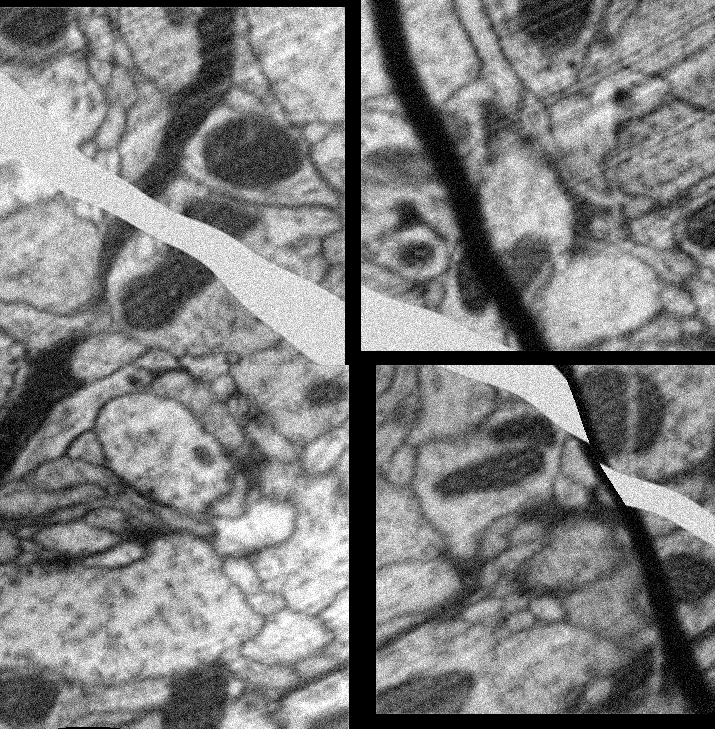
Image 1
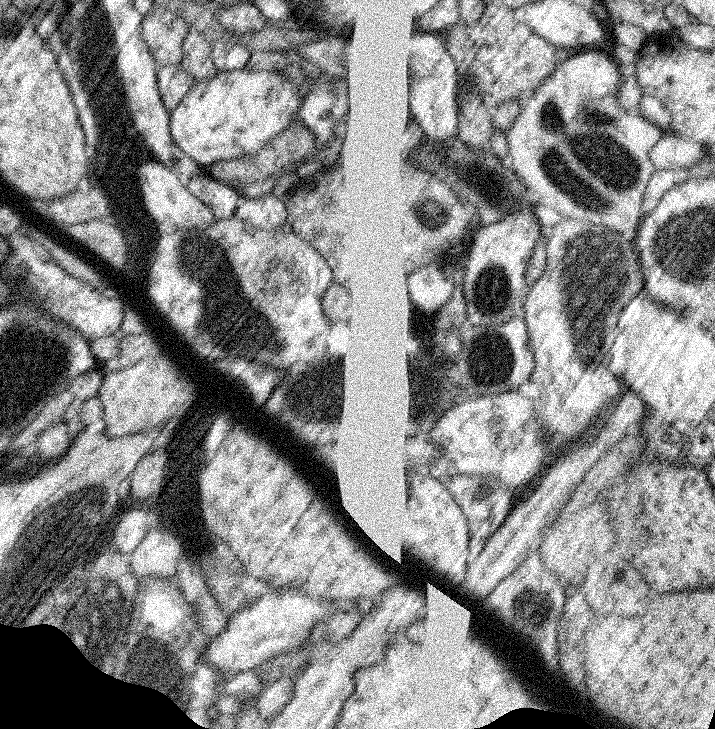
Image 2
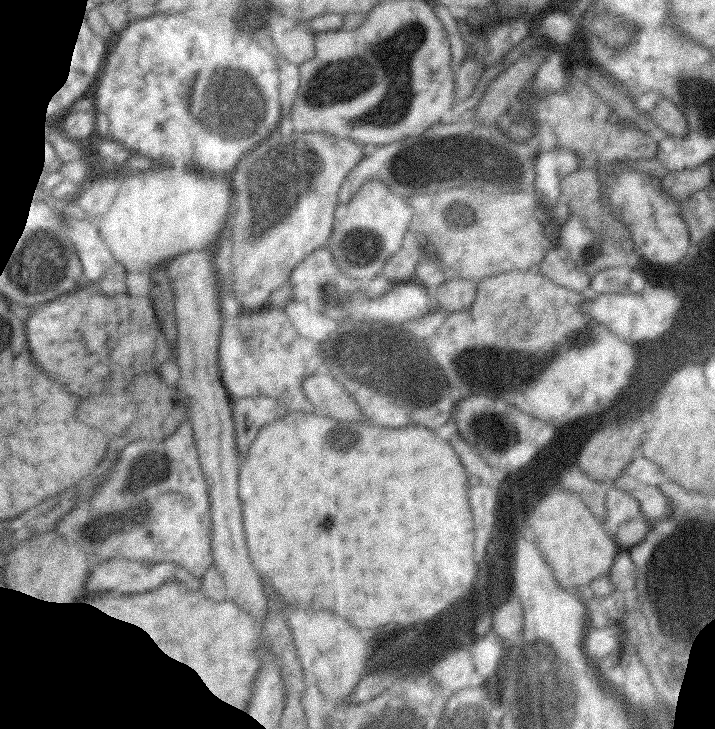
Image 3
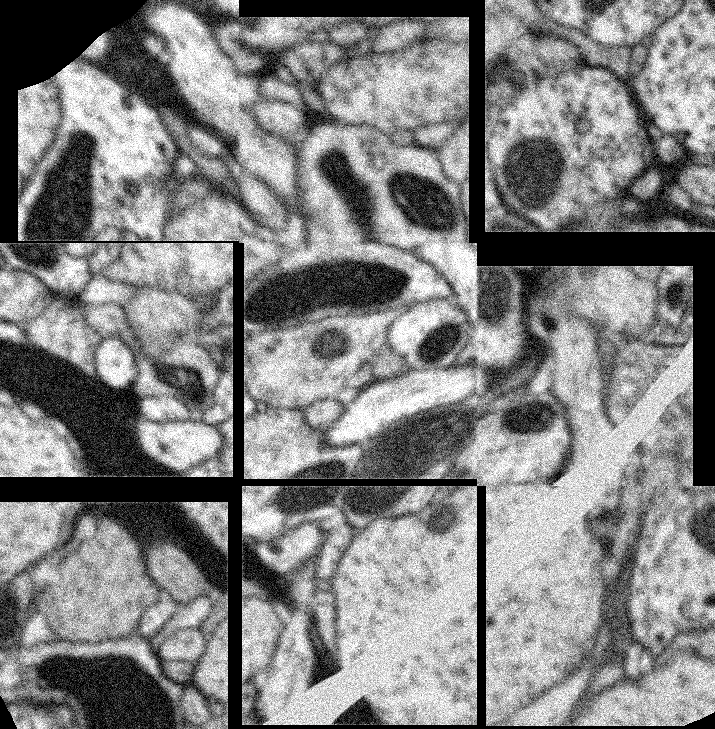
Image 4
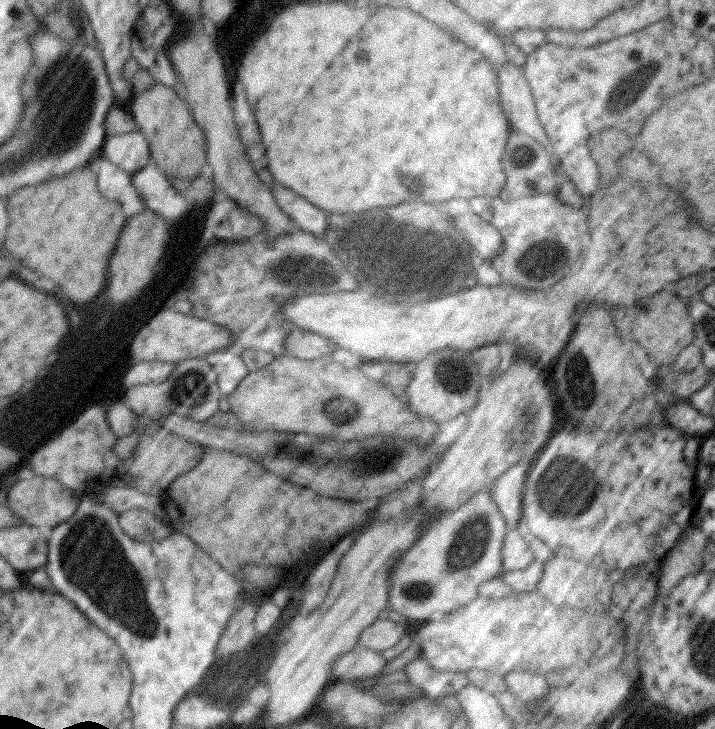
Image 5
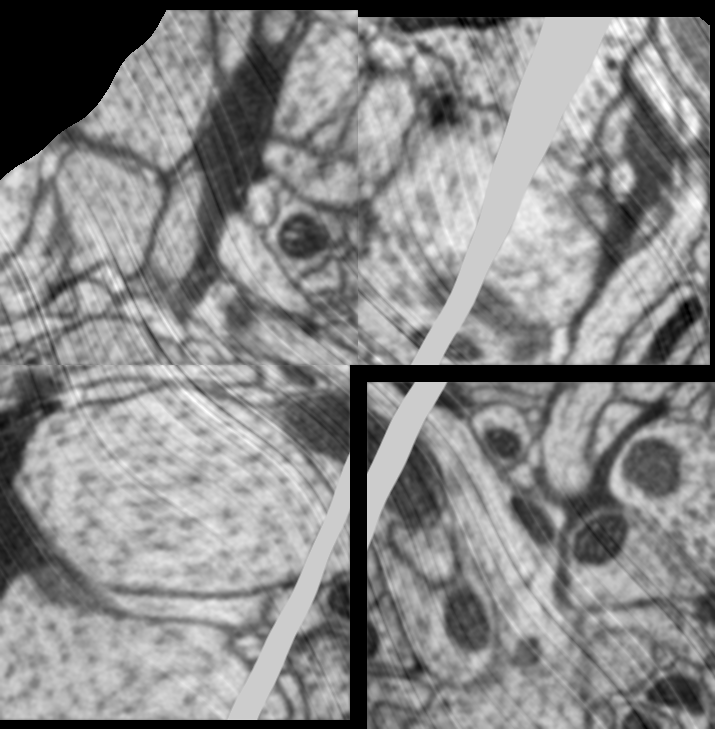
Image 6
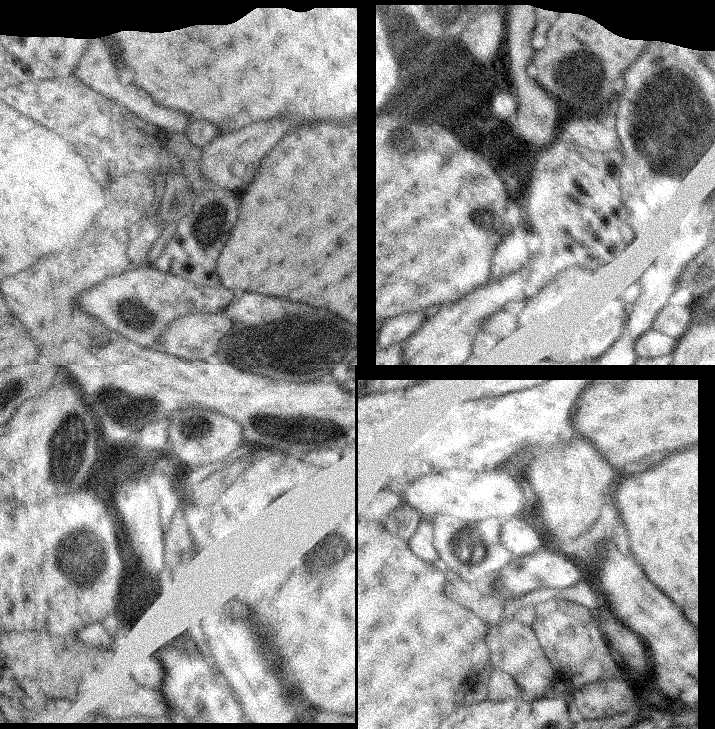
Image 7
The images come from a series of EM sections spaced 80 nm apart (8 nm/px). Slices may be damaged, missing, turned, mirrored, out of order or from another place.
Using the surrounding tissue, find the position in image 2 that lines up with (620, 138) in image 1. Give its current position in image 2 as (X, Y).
(632, 535)

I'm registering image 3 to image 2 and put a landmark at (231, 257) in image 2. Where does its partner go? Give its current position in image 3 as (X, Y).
(570, 326)

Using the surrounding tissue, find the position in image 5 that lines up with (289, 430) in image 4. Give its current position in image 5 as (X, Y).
(274, 334)

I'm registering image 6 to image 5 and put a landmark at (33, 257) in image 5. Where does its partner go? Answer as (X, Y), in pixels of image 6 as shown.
(112, 163)

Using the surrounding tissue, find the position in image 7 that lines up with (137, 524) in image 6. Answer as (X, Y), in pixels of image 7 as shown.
(342, 172)

